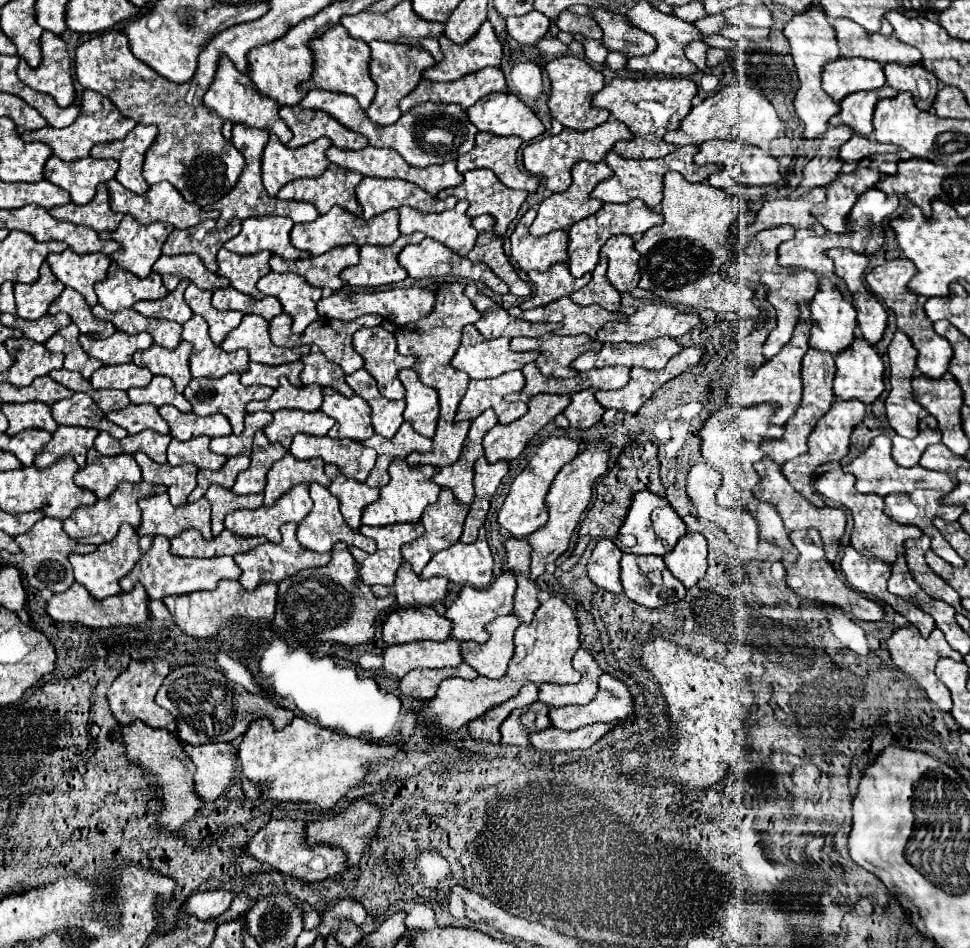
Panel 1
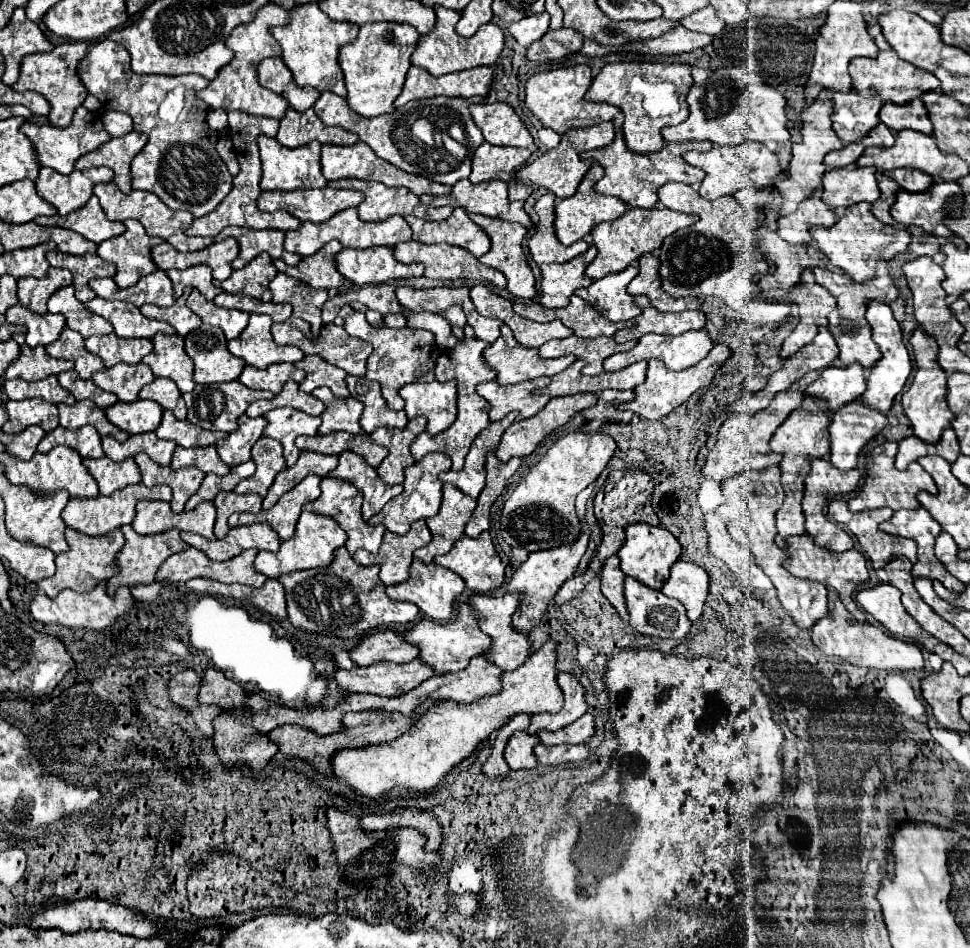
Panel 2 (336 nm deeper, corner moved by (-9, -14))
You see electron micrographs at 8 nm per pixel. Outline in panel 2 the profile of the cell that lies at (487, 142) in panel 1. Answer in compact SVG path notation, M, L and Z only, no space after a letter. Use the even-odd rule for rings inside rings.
M483 143L473 155L473 171L468 179L471 183L501 179L509 185L509 199L525 201L533 189L529 185L517 183L515 173L523 167L523 163L529 157L531 157L529 149L497 147L491 143Z

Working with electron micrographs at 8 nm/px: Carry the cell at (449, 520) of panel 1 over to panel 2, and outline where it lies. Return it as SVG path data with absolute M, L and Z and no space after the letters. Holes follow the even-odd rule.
M443 485L441 509L435 517L431 517L427 521L427 527L429 527L433 539L429 545L417 549L415 557L429 565L435 555L449 553L451 547L455 545L455 541L459 541L463 537L465 525L471 519L473 511L475 511L475 499L461 493L453 485Z

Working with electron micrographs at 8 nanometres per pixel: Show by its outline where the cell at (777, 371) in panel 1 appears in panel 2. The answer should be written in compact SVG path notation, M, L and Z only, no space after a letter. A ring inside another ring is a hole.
M809 371L807 375L803 375L789 391L783 391L779 393L773 403L769 405L769 409L765 411L759 411L757 415L745 415L745 413L731 413L723 425L719 427L719 433L717 433L717 443L715 447L709 451L707 455L707 461L703 465L703 475L705 477L711 477L719 483L723 483L727 477L733 477L741 471L749 471L749 469L765 469L773 463L779 463L782 456L774 453L769 447L769 439L773 437L775 429L789 417L789 413L793 413L795 409L801 407L801 401L805 397L805 387L811 385L815 379L819 377L817 371Z

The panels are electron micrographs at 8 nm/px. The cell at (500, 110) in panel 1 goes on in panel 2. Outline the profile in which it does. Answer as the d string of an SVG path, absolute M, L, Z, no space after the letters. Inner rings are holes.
M479 103L471 105L471 115L475 125L481 129L483 137L491 145L511 145L537 151L537 145L519 115L507 103Z

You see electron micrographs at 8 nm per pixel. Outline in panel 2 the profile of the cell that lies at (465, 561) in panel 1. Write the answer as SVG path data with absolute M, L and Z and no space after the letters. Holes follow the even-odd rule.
M489 531L477 539L459 539L449 553L437 555L433 563L457 573L475 593L491 593L505 581L505 565L493 547Z

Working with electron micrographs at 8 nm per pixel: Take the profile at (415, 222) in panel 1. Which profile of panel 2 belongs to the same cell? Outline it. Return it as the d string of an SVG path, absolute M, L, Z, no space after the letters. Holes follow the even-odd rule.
M453 209L451 217L445 221L423 221L419 217L405 217L413 229L413 239L419 243L447 243L455 247L465 247L473 257L481 257L489 251L489 237L481 227L477 227L465 209Z

